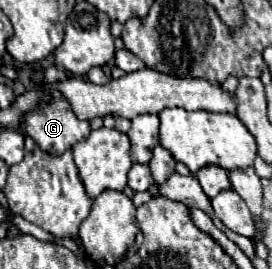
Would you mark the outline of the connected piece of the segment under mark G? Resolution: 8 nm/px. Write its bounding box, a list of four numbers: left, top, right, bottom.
[24,94,90,156]

